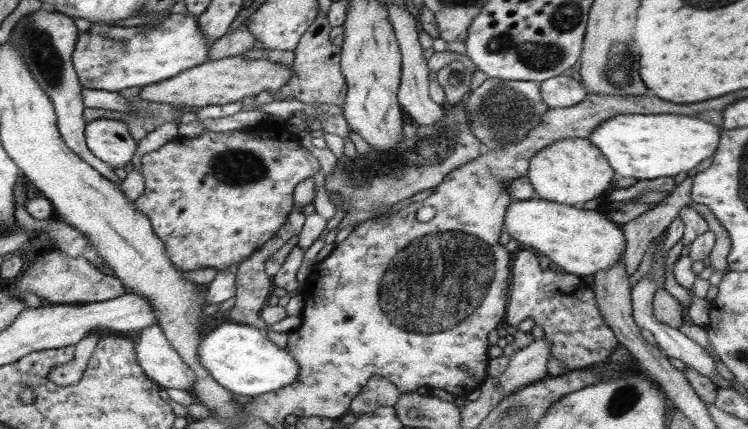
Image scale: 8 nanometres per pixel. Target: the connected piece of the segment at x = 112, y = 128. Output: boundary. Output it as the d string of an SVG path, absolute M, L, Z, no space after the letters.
M105 118L93 120L85 126L85 142L93 156L113 168L125 168L137 148L137 140L129 134L127 124Z

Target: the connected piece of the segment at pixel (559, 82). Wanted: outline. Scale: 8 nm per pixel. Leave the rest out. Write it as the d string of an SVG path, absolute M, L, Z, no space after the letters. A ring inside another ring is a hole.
M553 76L551 80L543 80L539 92L543 104L549 108L569 108L583 102L587 96L583 84L567 76Z

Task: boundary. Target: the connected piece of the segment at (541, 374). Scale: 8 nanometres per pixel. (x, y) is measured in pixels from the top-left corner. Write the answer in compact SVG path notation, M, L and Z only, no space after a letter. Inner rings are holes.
M535 340L529 346L517 350L507 358L507 368L497 378L497 388L501 394L511 394L523 386L535 384L547 378L547 360L549 360L549 346L545 340Z

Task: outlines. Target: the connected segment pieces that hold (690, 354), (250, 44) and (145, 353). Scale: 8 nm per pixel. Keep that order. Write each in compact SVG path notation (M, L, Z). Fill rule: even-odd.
M641 278L633 288L631 288L631 316L633 316L633 324L645 328L647 332L653 334L655 338L655 344L657 348L667 356L667 358L675 358L675 360L681 360L687 368L699 372L703 378L711 380L717 376L717 368L715 368L715 362L713 358L709 356L707 350L703 350L701 346L697 346L691 338L687 338L685 334L681 334L677 328L671 328L667 324L659 324L655 318L653 318L653 296L657 294L655 286L647 280L647 278Z
M243 24L237 30L221 36L215 42L211 42L209 58L221 60L221 58L231 58L231 56L243 56L255 48L255 42L257 42L257 38L251 34L247 24Z
M147 326L137 330L137 336L131 336L133 356L141 366L143 374L161 384L163 388L177 388L177 390L191 390L193 382L197 380L195 372L177 356L177 350L169 346L165 334L157 326Z

